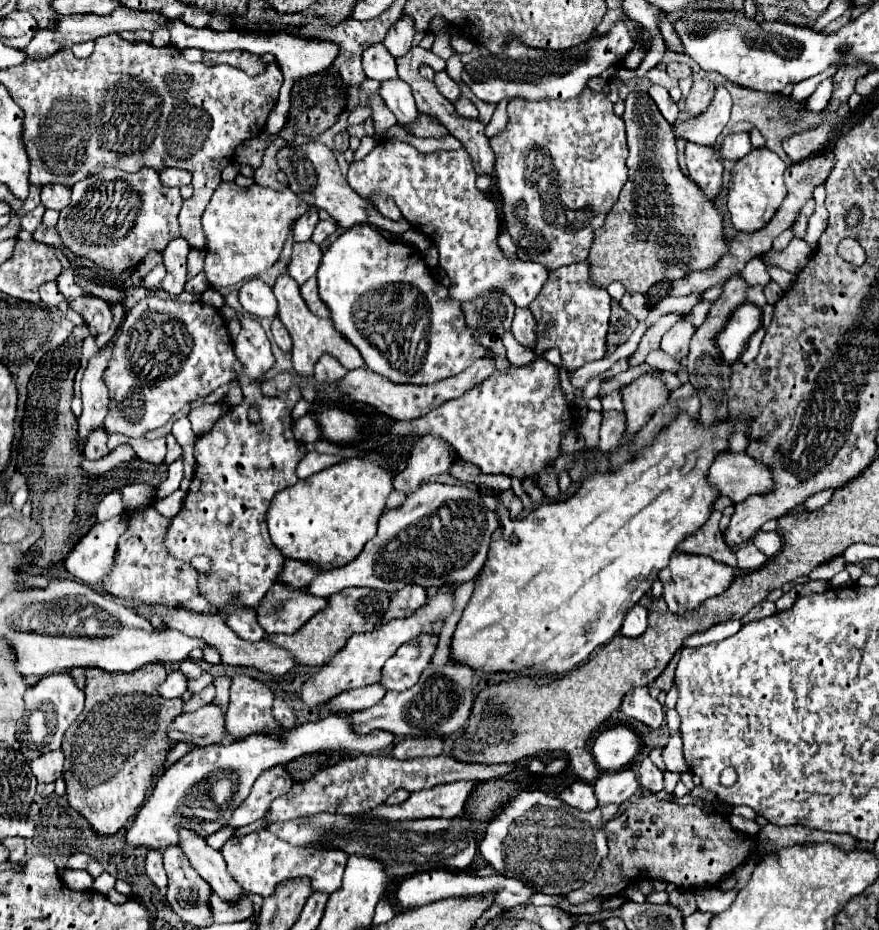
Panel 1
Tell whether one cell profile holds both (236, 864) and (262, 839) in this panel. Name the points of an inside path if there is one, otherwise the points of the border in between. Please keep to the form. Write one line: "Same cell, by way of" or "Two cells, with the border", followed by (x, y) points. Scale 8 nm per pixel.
Same cell, by way of (253, 858)

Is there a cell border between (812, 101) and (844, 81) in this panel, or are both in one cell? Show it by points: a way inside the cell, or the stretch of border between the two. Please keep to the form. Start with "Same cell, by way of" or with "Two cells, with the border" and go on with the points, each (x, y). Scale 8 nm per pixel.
Two cells, with the border (822, 114), (822, 111), (827, 107), (827, 104), (829, 104), (829, 100), (831, 99), (834, 90), (834, 82), (832, 78)

